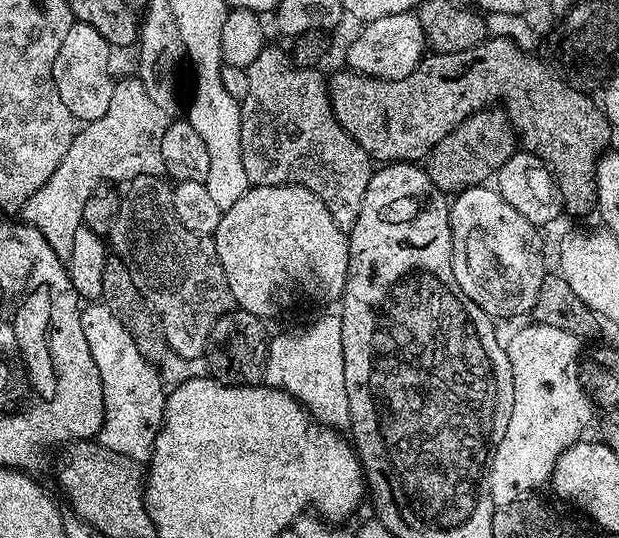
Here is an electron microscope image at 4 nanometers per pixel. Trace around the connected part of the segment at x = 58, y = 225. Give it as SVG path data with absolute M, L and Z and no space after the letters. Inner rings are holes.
M119 78L112 89L104 117L96 117L96 121L85 124L75 134L56 173L52 173L45 185L32 193L32 197L20 208L21 218L46 238L48 245L52 245L63 261L69 260L76 229L83 224L82 214L84 205L88 205L88 197L92 197L103 185L126 185L141 175L163 174L162 146L170 122L171 116L152 101L141 79Z

